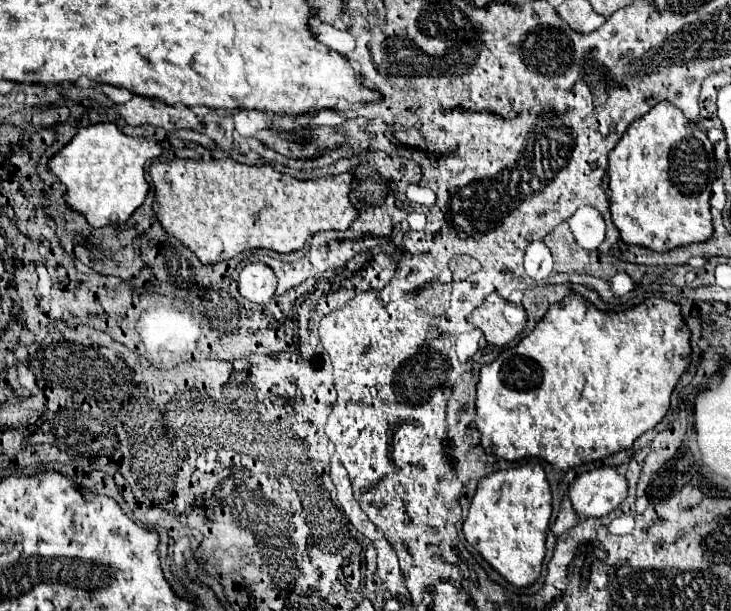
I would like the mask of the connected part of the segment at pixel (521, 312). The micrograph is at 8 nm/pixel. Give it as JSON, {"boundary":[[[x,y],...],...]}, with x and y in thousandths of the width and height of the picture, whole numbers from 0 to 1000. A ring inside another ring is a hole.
{"boundary":[[[672,481],[655,504],[647,507],[644,530],[663,547],[669,563],[691,566],[721,530],[721,511],[715,501],[705,501],[683,481]]]}

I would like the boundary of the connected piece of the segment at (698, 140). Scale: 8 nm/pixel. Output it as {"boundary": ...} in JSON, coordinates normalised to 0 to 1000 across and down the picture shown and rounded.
{"boundary":[[[907,164],[882,190],[869,196],[847,236],[833,252],[833,327],[836,357],[858,399],[882,403],[896,412],[912,412],[926,403],[964,396],[975,383],[973,367],[973,301],[978,295],[975,236],[951,200],[940,196],[929,177]]]}

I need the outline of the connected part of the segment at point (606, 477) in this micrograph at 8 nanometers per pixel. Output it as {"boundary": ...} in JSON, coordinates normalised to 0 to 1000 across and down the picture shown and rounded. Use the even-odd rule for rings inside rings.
{"boundary":[[[839,763],[806,769],[781,792],[778,815],[792,845],[830,845],[858,815],[858,782]]]}

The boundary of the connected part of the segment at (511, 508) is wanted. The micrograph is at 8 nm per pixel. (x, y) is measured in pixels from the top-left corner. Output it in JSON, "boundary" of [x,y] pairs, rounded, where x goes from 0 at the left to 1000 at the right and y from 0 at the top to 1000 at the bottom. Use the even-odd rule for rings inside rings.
{"boundary":[[[721,756],[707,766],[685,769],[655,786],[655,799],[644,818],[642,845],[633,854],[636,884],[702,959],[724,959],[735,949],[740,936],[740,920],[746,910],[746,877],[754,848],[754,799],[746,782],[740,759]]]}

